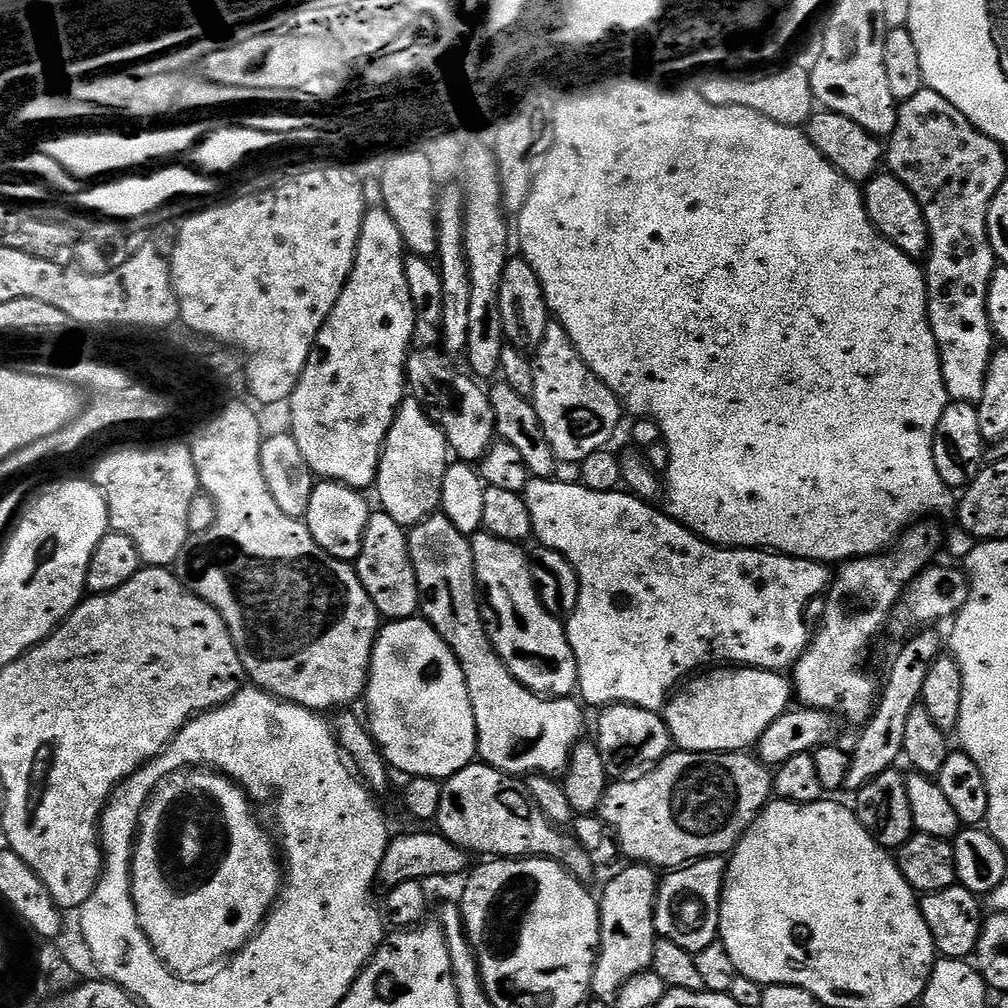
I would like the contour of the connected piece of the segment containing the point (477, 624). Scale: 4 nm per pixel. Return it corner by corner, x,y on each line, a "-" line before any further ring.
442,514
428,516
421,524
414,524
407,529
407,533
410,558
414,574
418,578
420,612
423,619
427,620
434,631
444,639
446,646
450,646
466,678
466,690
470,694
470,706
474,710
476,750
479,759
492,768
505,772
507,776
527,778
539,774
559,777
568,769
574,746
580,743
585,735
583,712
585,709
581,701
576,698
539,696
537,692
531,692
529,688
522,686
522,682
518,682
514,674
510,674
510,670
492,645
480,613
480,597
469,537
463,536
454,526
454,522
450,522
450,518

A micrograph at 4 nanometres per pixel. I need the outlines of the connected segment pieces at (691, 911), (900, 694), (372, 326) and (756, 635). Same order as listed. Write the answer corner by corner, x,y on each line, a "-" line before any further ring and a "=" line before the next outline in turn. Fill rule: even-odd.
708,856
675,869
661,879
655,902
655,928
661,939
674,942
692,955
717,941
726,868
727,861
723,857
=
924,630
913,636
916,637
908,641
893,658
888,681
879,689
872,717
859,729
860,737
856,740
856,749
851,749
852,761
844,783
844,788
850,790
849,793
859,792
871,780
878,778
878,774
889,771
895,765
892,763
896,759
899,761
904,755
906,721
910,710
921,703
920,695
922,686
926,686
926,674
930,674
930,666
934,666
934,662
942,654
940,636
936,630
=
382,206
369,207
364,214
352,273
338,302
334,302
334,310
330,310
322,330
316,336
312,352
290,397
290,431
313,476
321,481
334,480
357,490
368,490
375,485
380,450
400,403
406,399
406,369
413,347
412,335
418,329
410,286
406,286
405,255
404,239
398,226
394,226
394,218
390,218
=
532,478
524,487
522,495
530,510
535,539
540,539
537,541
543,547
558,550
575,566
580,579
578,606
574,610
574,614
566,621
566,631
570,650
574,650
578,696
585,705
593,704
593,709
599,710
607,708
610,704
629,704
630,706
645,708
651,712
660,712
673,693
677,691
681,682
687,681
693,674
707,669
713,662
723,662
728,666
788,670
808,648
810,628
808,632
808,624
804,621
804,611
807,610
808,603
815,596
820,598
825,595
830,584
830,572
828,576
827,570
824,569
827,567
823,563
804,560
801,556
786,556
771,550
725,548
719,544
712,544
709,540
700,539
696,533
691,532
689,528
685,528
684,525
673,520
663,511
660,511
661,513
655,512
651,503
639,500
624,490
599,492
598,490
590,490
579,482
563,484
560,478
551,480

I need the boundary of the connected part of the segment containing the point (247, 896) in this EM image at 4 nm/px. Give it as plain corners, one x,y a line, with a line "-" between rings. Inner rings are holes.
201,769
195,780
192,776
188,770
175,772
142,810
136,845
132,847
132,897
142,930
161,962
186,982
206,982
214,964
235,956
272,911
282,887
282,864
273,837
271,840
260,829
243,788
211,769
-
193,784
213,794
214,802
218,802
212,808
214,812
220,808
214,820
206,820
210,846
198,848
194,844
184,852
176,848
162,858
155,852
160,816
175,793

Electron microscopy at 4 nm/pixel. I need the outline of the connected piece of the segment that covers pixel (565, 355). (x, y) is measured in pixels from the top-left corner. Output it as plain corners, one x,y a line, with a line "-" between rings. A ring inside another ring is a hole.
549,322
546,334
542,334
542,342
534,353
534,390
531,401
536,406
536,413
542,422
542,430
554,450
557,461
564,460
572,466
579,465
581,460
590,458
590,454
607,449
620,424
622,405
612,391
592,373
590,366
578,354
574,342
570,342
570,334
561,324

